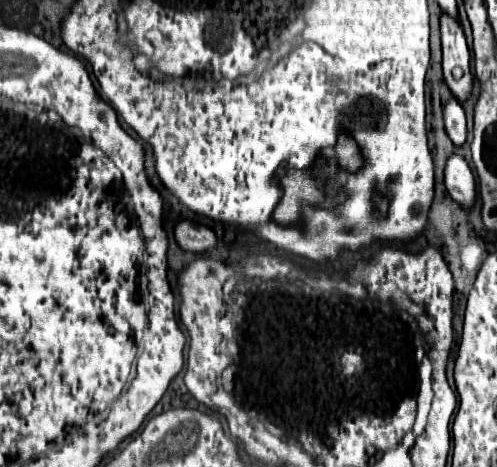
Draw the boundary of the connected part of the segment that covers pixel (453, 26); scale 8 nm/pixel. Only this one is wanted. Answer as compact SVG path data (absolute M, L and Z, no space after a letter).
M442 13L440 37L442 37L444 81L448 83L452 95L458 101L464 101L472 89L472 73L470 73L470 53L460 21L452 19L448 13Z

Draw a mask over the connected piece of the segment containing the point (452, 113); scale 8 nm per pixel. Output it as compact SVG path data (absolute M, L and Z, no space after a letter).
M450 97L444 105L444 127L446 127L446 133L456 147L460 147L466 141L464 109L454 97Z

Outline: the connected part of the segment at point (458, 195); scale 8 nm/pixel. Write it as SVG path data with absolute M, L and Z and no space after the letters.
M450 153L446 159L444 185L446 185L446 189L454 201L458 201L464 207L472 205L474 187L476 187L474 175L472 175L468 163L464 161L464 157L460 157L458 153Z

